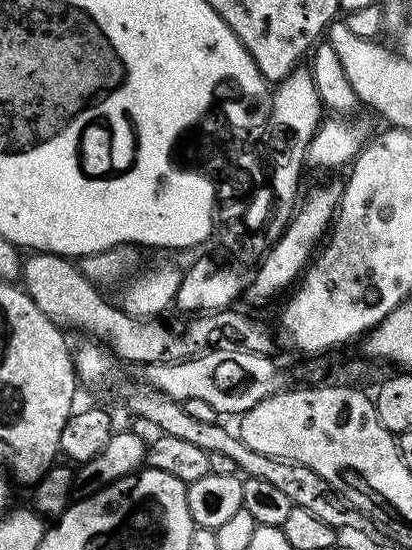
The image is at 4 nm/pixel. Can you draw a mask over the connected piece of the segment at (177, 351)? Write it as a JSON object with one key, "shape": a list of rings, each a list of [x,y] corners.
{"shape":[[[34,252],[25,259],[21,281],[24,283],[24,289],[30,295],[30,299],[37,304],[40,312],[44,312],[52,321],[59,326],[70,330],[83,330],[83,335],[105,344],[113,352],[117,359],[124,358],[128,362],[142,362],[143,367],[152,364],[164,364],[165,362],[182,362],[185,358],[196,358],[199,354],[205,354],[207,350],[217,347],[218,342],[223,338],[223,343],[231,347],[247,350],[253,354],[273,355],[274,334],[256,318],[249,318],[246,314],[241,314],[238,308],[229,310],[216,310],[213,312],[202,312],[190,322],[187,330],[173,330],[168,323],[161,317],[134,317],[127,314],[121,305],[106,302],[106,298],[101,294],[99,287],[91,282],[85,274],[82,273],[79,263],[71,260],[64,254],[44,254]]]}

